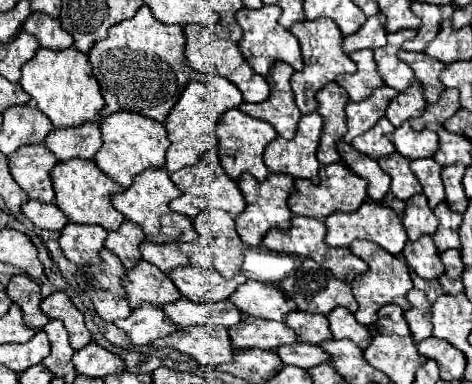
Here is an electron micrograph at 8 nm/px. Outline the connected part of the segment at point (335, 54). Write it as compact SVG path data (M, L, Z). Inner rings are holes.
M331 19L303 21L303 23L297 23L295 27L291 27L289 31L299 39L301 51L303 51L303 63L305 63L303 71L299 71L291 77L291 89L295 93L295 103L297 103L299 111L303 115L309 115L319 109L319 103L315 99L317 91L323 89L327 83L335 81L337 75L357 71L357 65L351 63L349 55L343 51L343 35L335 21L331 21Z

